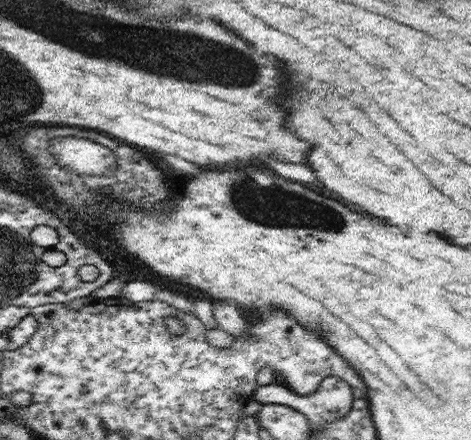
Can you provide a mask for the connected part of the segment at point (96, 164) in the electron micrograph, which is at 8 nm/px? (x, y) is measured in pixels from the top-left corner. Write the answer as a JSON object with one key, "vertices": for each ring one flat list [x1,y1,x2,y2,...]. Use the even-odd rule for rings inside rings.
{"vertices":[[67,136,53,144,53,152,57,152,57,160,61,160,63,166,73,168,79,174,115,176,119,170,117,154,89,138]]}

